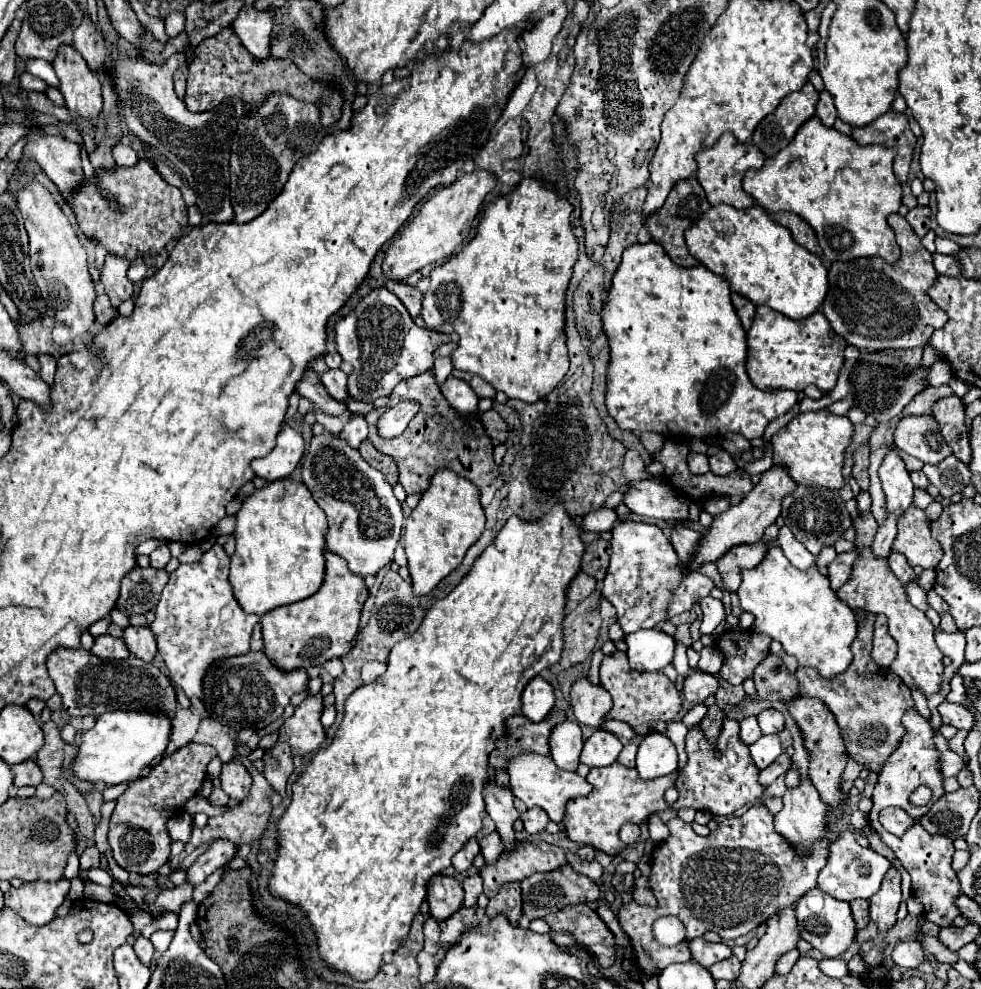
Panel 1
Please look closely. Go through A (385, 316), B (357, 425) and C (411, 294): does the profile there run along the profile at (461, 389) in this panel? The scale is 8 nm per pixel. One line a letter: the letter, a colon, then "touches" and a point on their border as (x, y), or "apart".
A: apart
B: apart
C: apart

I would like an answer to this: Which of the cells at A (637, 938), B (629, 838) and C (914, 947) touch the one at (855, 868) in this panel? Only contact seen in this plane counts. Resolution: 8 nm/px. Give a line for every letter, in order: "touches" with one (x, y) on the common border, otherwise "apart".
A: touches (825, 863)
B: apart
C: apart

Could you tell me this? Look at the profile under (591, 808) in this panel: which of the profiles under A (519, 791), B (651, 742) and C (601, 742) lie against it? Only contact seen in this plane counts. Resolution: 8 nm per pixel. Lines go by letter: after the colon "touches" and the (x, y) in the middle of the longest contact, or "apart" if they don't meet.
A: touches (575, 797)
B: touches (652, 778)
C: touches (603, 766)

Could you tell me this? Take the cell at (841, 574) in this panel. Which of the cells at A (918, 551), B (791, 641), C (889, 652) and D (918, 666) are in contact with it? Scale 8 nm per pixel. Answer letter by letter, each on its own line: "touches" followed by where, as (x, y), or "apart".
A: apart
B: touches (830, 583)
C: apart
D: touches (851, 572)

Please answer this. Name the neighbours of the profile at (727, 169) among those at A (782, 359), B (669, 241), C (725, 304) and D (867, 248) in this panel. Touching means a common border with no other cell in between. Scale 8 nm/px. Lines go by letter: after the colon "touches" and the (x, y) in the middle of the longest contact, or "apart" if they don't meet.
A: apart
B: touches (703, 190)
C: apart
D: touches (743, 177)

